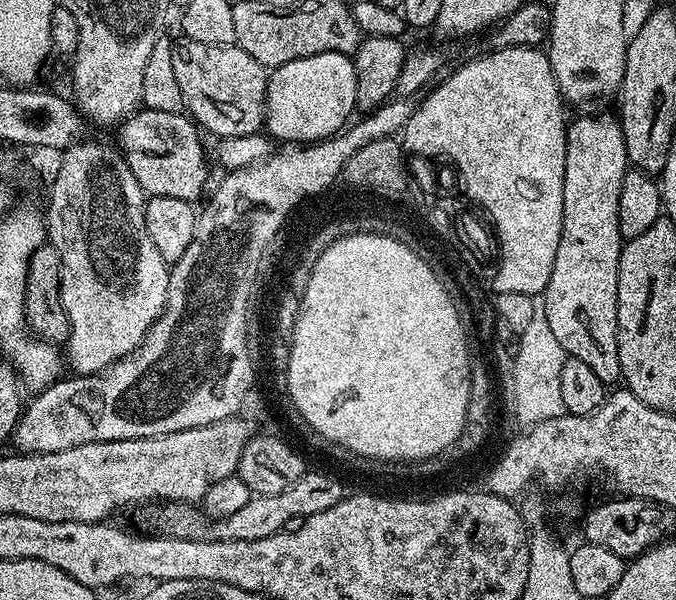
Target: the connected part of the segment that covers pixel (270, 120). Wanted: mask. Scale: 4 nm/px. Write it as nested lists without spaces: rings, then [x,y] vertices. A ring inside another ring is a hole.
[[[327,52],[298,58],[271,69],[268,89],[264,91],[262,124],[273,141],[315,142],[335,136],[349,123],[348,115],[356,111],[356,75],[352,56]]]

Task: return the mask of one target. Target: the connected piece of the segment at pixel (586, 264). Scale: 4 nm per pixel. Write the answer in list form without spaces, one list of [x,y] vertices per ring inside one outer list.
[[[600,112],[597,116],[580,116],[567,125],[568,141],[566,142],[566,178],[564,179],[564,213],[562,214],[562,238],[558,242],[558,254],[554,258],[554,270],[550,274],[550,282],[544,287],[542,299],[546,306],[546,322],[550,322],[550,330],[558,342],[562,342],[568,356],[578,358],[578,362],[586,362],[598,378],[602,378],[605,386],[612,386],[615,380],[621,379],[620,363],[618,362],[618,334],[616,333],[616,303],[618,302],[618,266],[620,265],[620,249],[622,241],[618,230],[618,194],[622,190],[622,178],[630,167],[626,154],[626,142],[622,138],[620,121],[615,115]]]

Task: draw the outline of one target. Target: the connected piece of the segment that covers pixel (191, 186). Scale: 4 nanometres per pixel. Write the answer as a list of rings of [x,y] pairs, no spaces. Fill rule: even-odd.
[[[141,107],[120,121],[118,131],[118,147],[124,154],[124,161],[130,166],[130,174],[138,178],[138,186],[142,186],[145,194],[193,202],[199,201],[200,195],[205,195],[209,187],[208,160],[204,157],[204,144],[200,141],[202,132],[184,112],[166,114],[166,110]]]

